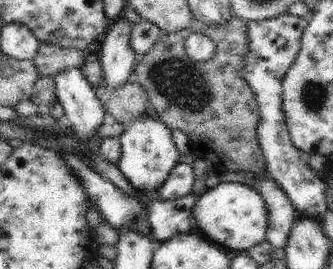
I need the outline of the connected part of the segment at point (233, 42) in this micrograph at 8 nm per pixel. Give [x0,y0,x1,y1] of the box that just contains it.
[133,17,271,176]

